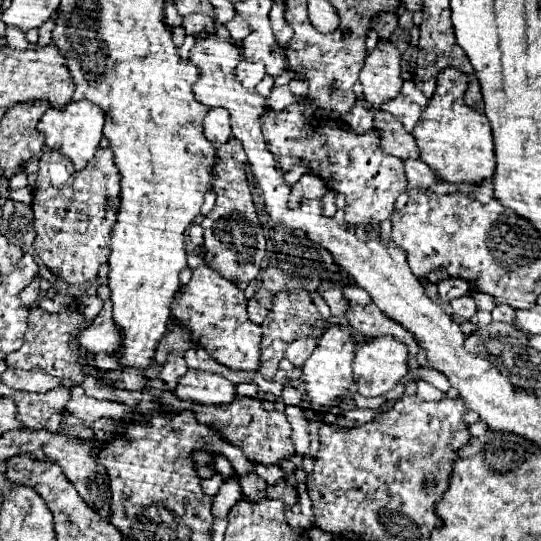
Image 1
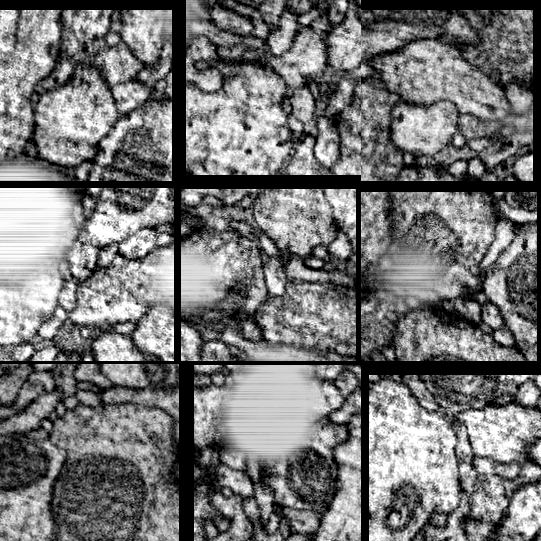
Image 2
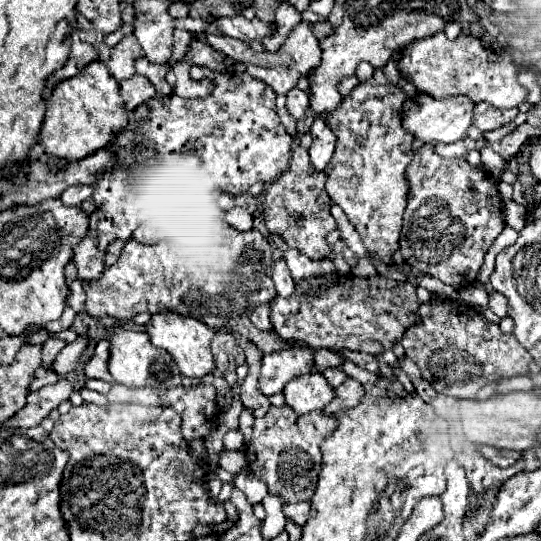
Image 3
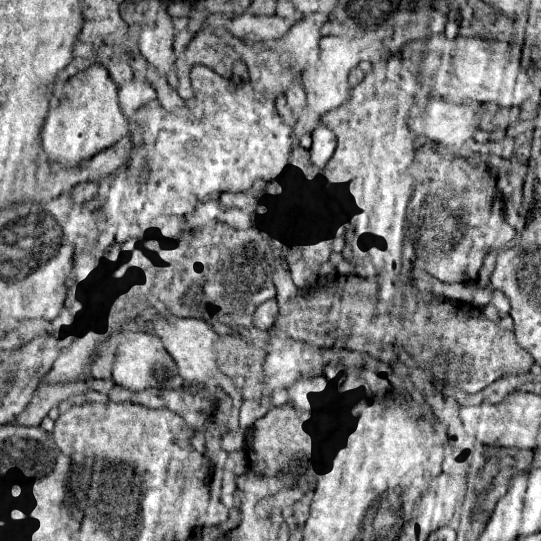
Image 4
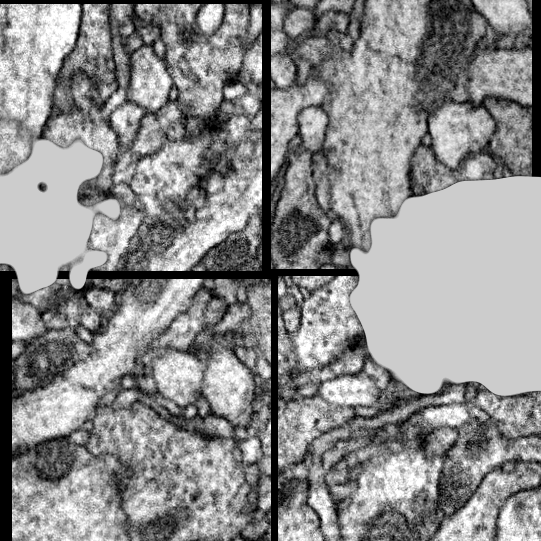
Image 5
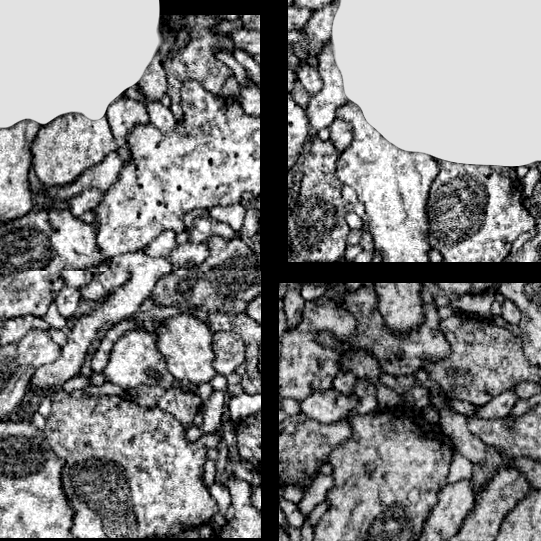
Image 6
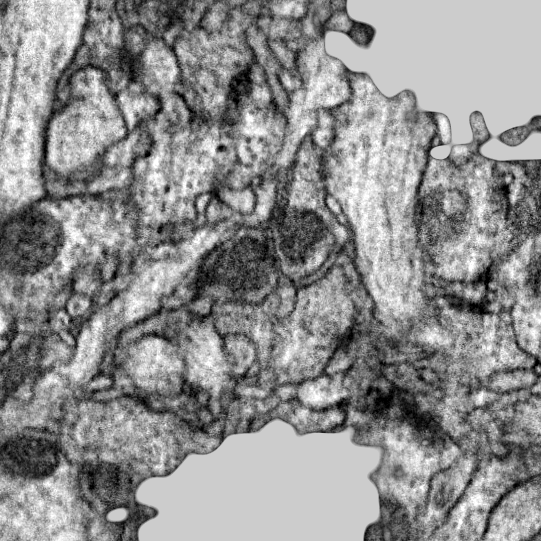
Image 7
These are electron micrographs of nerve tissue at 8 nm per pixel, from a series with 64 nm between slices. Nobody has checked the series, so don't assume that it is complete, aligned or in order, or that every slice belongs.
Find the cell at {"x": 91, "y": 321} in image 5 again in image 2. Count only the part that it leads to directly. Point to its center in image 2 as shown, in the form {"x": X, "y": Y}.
{"x": 67, "y": 300}

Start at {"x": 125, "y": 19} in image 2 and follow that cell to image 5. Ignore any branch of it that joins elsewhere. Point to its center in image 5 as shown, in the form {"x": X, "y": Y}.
{"x": 150, "y": 88}

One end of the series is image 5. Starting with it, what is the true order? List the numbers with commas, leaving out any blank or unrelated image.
5, 1, 7, 6, 4, 3, 2

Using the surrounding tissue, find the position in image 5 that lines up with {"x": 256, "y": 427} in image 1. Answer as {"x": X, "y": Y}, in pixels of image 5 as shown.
{"x": 291, "y": 432}

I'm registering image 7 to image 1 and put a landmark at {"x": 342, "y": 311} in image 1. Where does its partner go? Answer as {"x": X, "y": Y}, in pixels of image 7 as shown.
{"x": 198, "y": 311}

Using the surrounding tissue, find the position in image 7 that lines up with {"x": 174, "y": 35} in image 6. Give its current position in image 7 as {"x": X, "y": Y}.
{"x": 185, "y": 20}

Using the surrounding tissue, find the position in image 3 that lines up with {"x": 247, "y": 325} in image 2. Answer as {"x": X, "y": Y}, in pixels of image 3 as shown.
{"x": 253, "y": 317}

